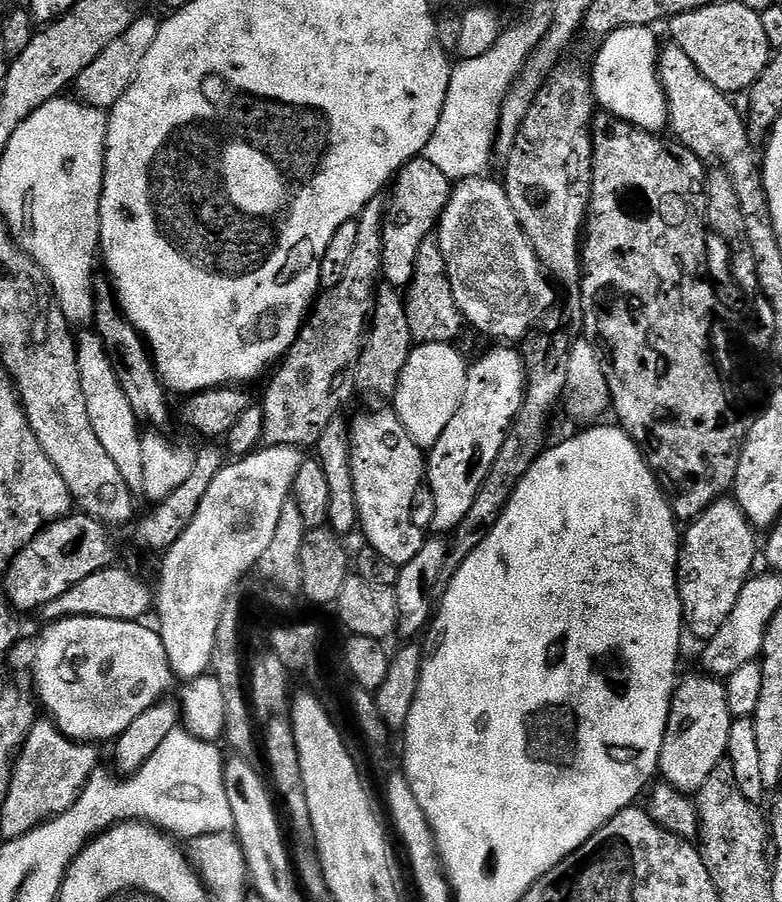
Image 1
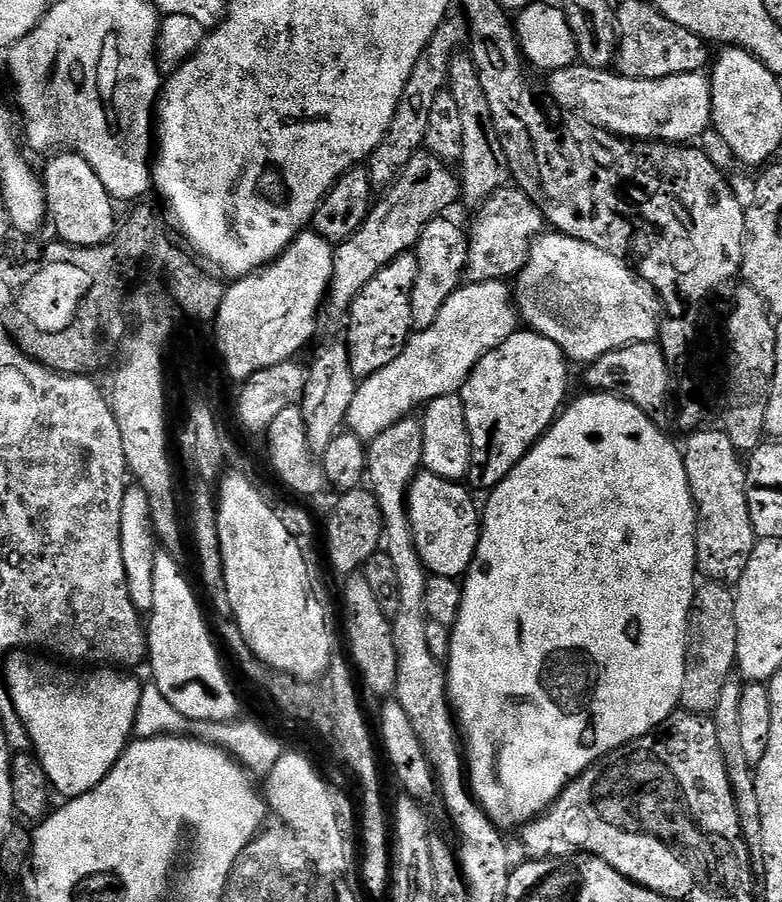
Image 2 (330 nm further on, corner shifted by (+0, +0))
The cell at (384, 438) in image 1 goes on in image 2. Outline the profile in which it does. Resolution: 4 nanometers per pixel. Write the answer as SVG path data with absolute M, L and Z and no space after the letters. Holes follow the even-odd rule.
M427 470L417 472L408 488L407 509L412 527L410 540L431 575L456 580L463 577L472 564L480 541L482 512L478 504L476 508L471 494L463 483L443 480Z

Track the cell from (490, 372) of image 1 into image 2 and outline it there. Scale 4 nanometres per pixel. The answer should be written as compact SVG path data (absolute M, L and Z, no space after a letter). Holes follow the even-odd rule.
M518 330L477 362L458 393L466 410L472 443L472 461L466 480L473 489L497 488L552 427L552 421L569 399L568 367L564 351L550 342L550 338L531 330Z

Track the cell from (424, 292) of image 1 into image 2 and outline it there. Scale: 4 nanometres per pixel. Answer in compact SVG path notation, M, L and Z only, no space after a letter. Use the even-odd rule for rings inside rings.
M515 186L498 190L479 205L476 221L468 232L467 283L511 281L526 266L532 243L545 231L544 215L534 201Z

